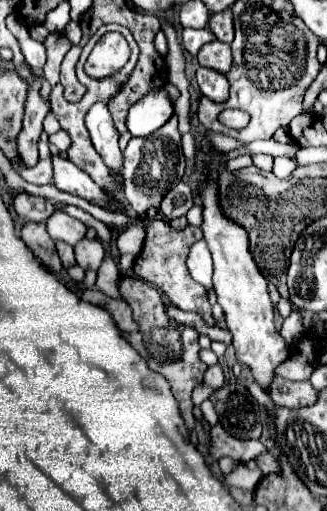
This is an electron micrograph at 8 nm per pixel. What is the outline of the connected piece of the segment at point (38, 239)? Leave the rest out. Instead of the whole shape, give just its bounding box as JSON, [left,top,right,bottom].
[21,222,61,272]

